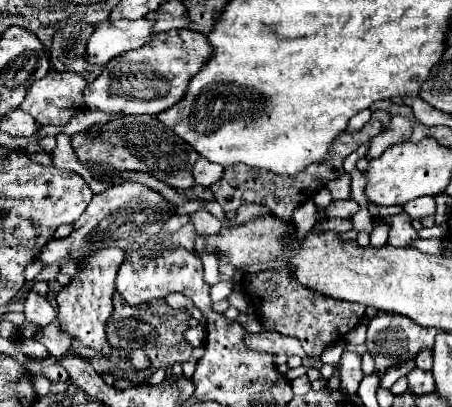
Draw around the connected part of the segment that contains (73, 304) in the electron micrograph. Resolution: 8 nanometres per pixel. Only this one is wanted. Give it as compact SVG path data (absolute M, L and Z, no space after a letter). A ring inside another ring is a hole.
M109 247L105 251L95 253L93 257L79 261L79 275L57 293L57 319L59 319L59 327L63 333L67 333L69 337L81 341L83 345L91 347L97 355L101 357L119 357L131 363L133 371L143 371L151 365L149 357L141 351L141 349L133 349L133 351L123 351L123 349L113 349L107 341L107 333L105 333L105 325L109 315L113 313L113 303L111 303L111 295L115 291L115 277L117 271L121 267L125 259L125 253L121 249Z

